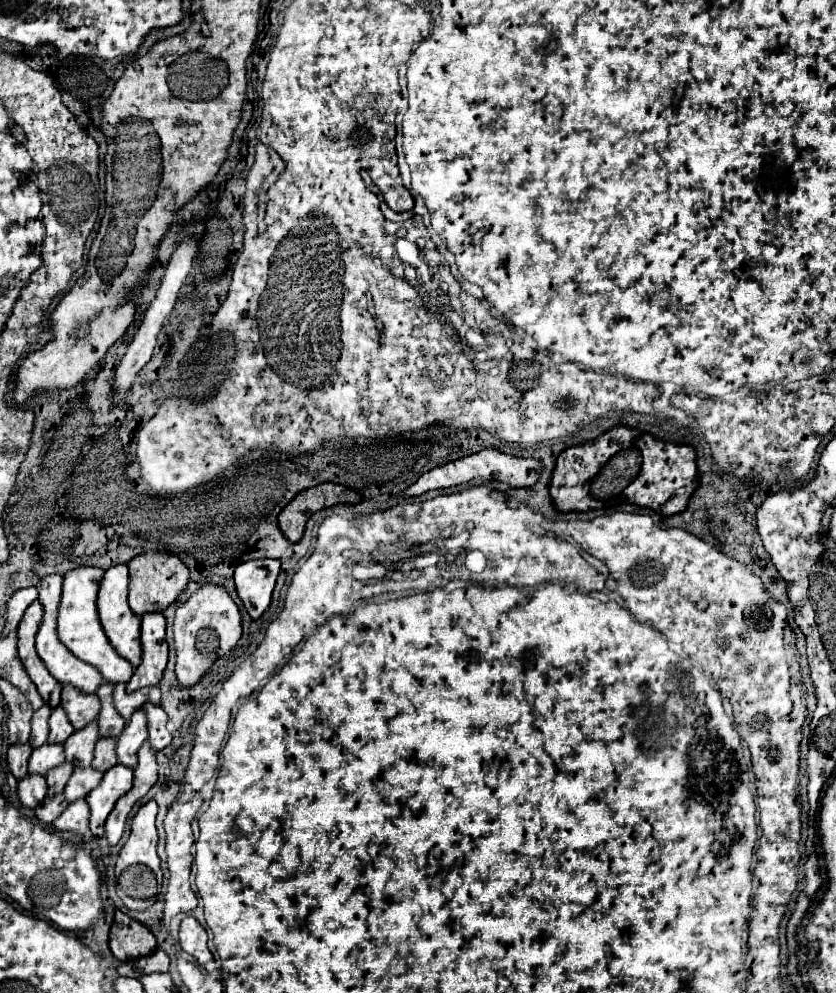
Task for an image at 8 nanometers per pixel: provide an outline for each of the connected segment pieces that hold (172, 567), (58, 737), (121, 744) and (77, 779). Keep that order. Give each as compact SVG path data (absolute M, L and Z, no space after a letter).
M148 551L142 555L136 555L130 563L130 609L136 615L144 615L150 611L162 613L168 605L176 601L176 597L184 591L188 583L188 567L172 553L166 551Z
M62 707L52 709L48 743L64 743L72 733L74 733L74 727L70 725L70 719L66 717L66 711Z
M136 709L132 713L132 719L128 721L126 729L120 733L118 737L118 745L116 745L116 753L118 753L118 761L126 767L136 767L136 753L142 747L142 743L148 737L148 729L146 729L146 713L144 709Z
M74 767L74 773L64 789L68 803L76 801L78 797L86 797L86 793L90 793L90 789L94 789L100 781L102 781L100 771L96 771L92 767Z

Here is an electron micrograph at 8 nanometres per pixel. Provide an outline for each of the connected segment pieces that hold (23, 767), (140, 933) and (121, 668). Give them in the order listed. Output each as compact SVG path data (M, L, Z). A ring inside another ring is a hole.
M24 743L24 745L12 745L8 749L8 757L6 757L8 759L8 767L10 767L10 771L14 773L16 779L26 777L30 753L32 753L32 747L28 743Z
M114 913L114 923L110 929L110 951L118 961L136 959L150 955L156 949L154 935L136 919L128 917L126 913Z
M78 567L64 575L62 603L60 603L60 611L58 611L58 637L70 649L72 655L76 655L78 659L100 669L104 681L126 683L132 677L134 669L132 669L130 661L120 657L118 651L110 645L110 641L104 635L104 629L100 625L100 619L98 619L96 597L98 597L102 577L104 577L104 569L100 569L100 567Z

